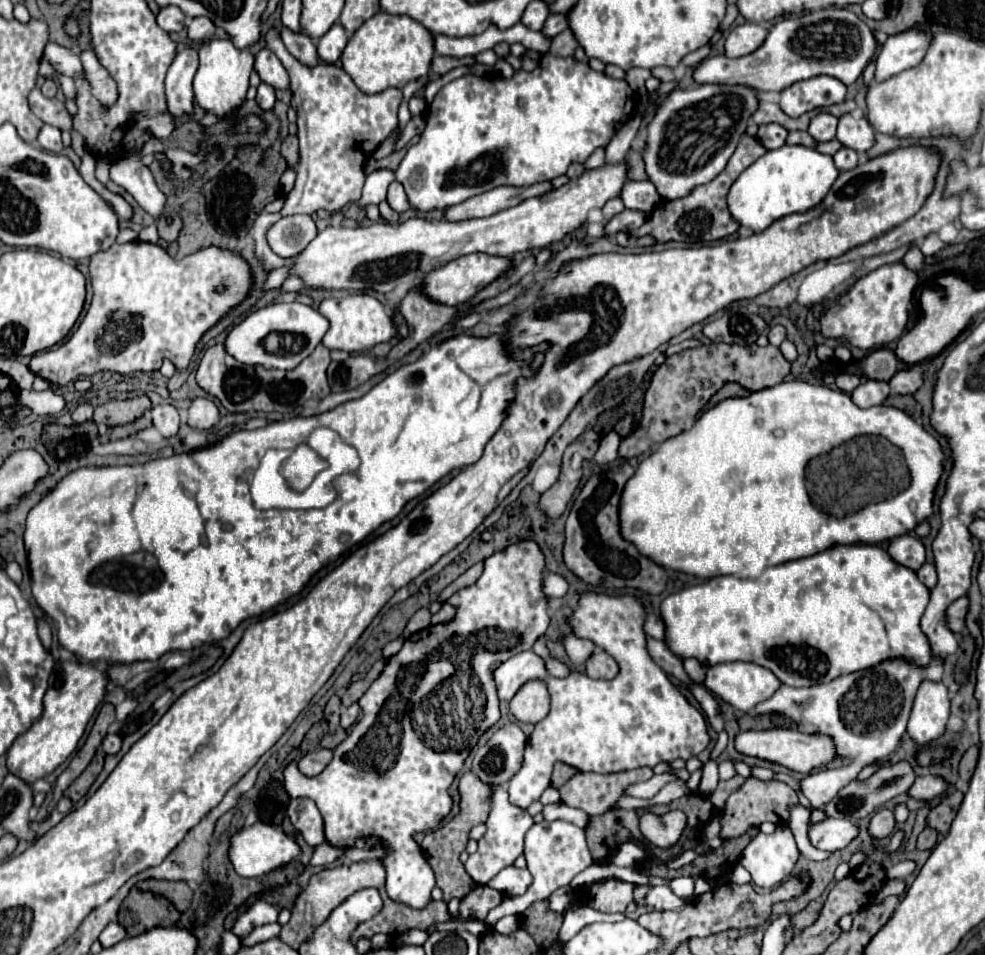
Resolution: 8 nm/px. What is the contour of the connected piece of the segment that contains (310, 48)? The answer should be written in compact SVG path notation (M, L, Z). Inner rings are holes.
M286 27L280 29L280 37L286 45L286 49L304 65L316 65L318 63L318 53L316 53L316 45L310 37L302 35L302 33L294 33Z

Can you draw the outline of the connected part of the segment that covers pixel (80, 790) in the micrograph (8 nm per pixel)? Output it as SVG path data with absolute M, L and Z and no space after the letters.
M98 753L94 759L92 759L92 763L82 771L82 775L66 789L66 797L70 797L72 801L78 801L78 799L82 799L86 793L88 793L88 789L90 789L90 785L94 783L94 779L98 777L98 773L102 771L102 765L104 765L104 757Z

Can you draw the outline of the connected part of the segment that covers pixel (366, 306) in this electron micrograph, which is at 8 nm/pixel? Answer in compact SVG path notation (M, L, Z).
M356 293L356 295L346 295L346 297L332 297L324 299L318 305L318 311L330 321L330 329L324 335L322 343L328 349L340 349L346 353L356 353L356 351L366 351L372 349L378 343L390 341L396 335L392 319L386 315L382 303L366 293Z

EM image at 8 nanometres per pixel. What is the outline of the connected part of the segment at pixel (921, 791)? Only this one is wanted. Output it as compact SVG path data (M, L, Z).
M928 775L928 777L916 777L914 785L908 789L908 795L912 799L932 799L934 795L940 795L946 791L946 781L940 779L940 777L934 777L934 775Z

